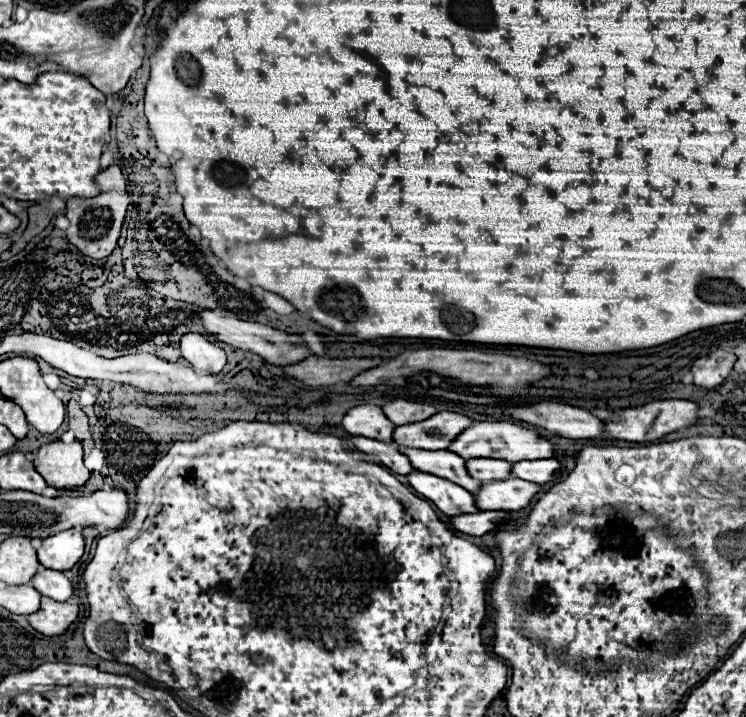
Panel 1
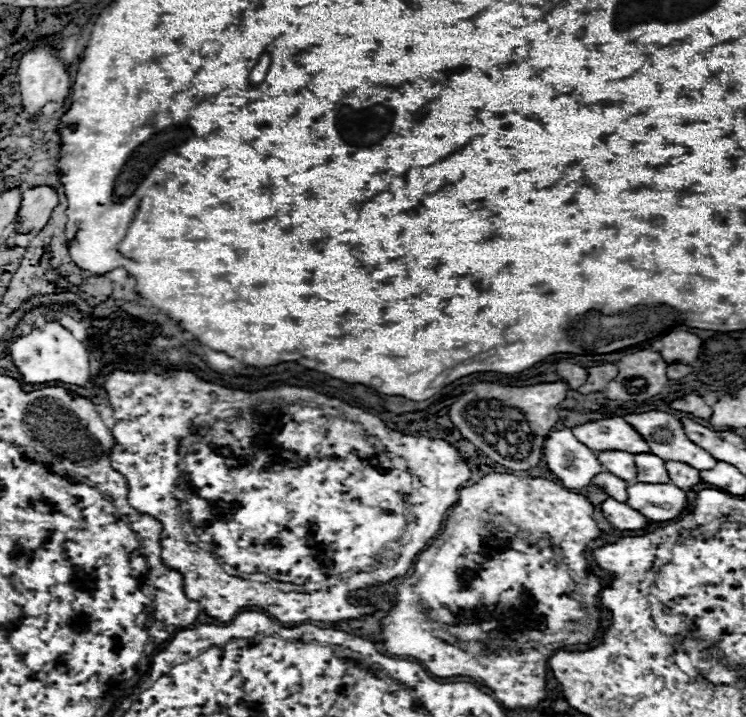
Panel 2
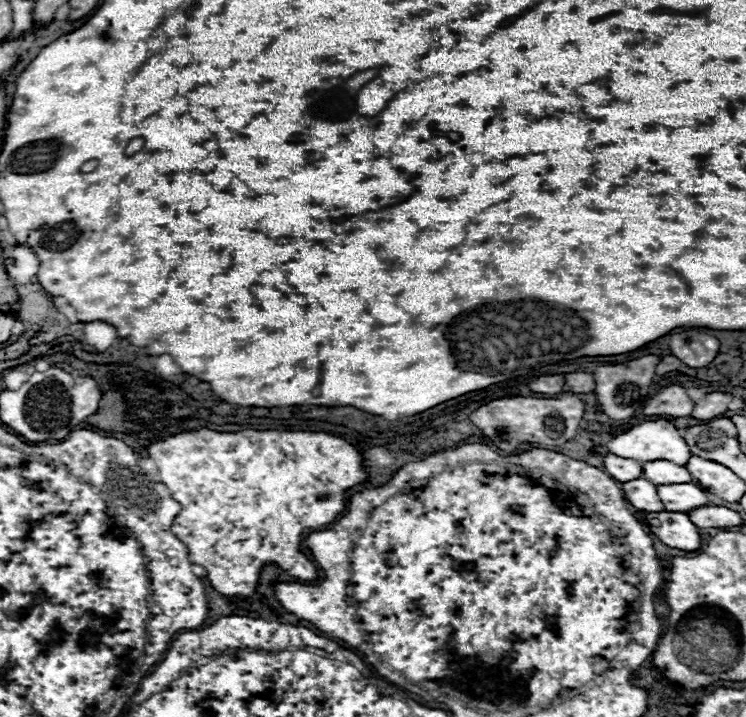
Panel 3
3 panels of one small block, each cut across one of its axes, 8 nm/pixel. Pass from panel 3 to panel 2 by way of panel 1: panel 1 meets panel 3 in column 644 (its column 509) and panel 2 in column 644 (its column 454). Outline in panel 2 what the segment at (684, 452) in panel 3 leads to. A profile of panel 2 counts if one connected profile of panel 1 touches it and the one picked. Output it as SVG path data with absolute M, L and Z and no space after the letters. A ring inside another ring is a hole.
M606 418L596 422L586 422L578 428L572 428L572 434L592 448L594 452L622 450L622 452L652 452L648 442L624 420L624 418Z

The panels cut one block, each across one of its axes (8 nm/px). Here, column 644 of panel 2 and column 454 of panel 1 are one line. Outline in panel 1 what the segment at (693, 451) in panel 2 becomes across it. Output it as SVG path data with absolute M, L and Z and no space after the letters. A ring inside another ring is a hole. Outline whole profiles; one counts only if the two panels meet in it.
M438 412L438 414L430 416L428 420L398 426L398 428L394 430L394 442L400 444L400 446L408 446L408 448L448 450L448 446L450 446L466 428L470 428L472 422L474 422L474 420L470 420L470 418L464 416L464 414L456 414L456 412Z

